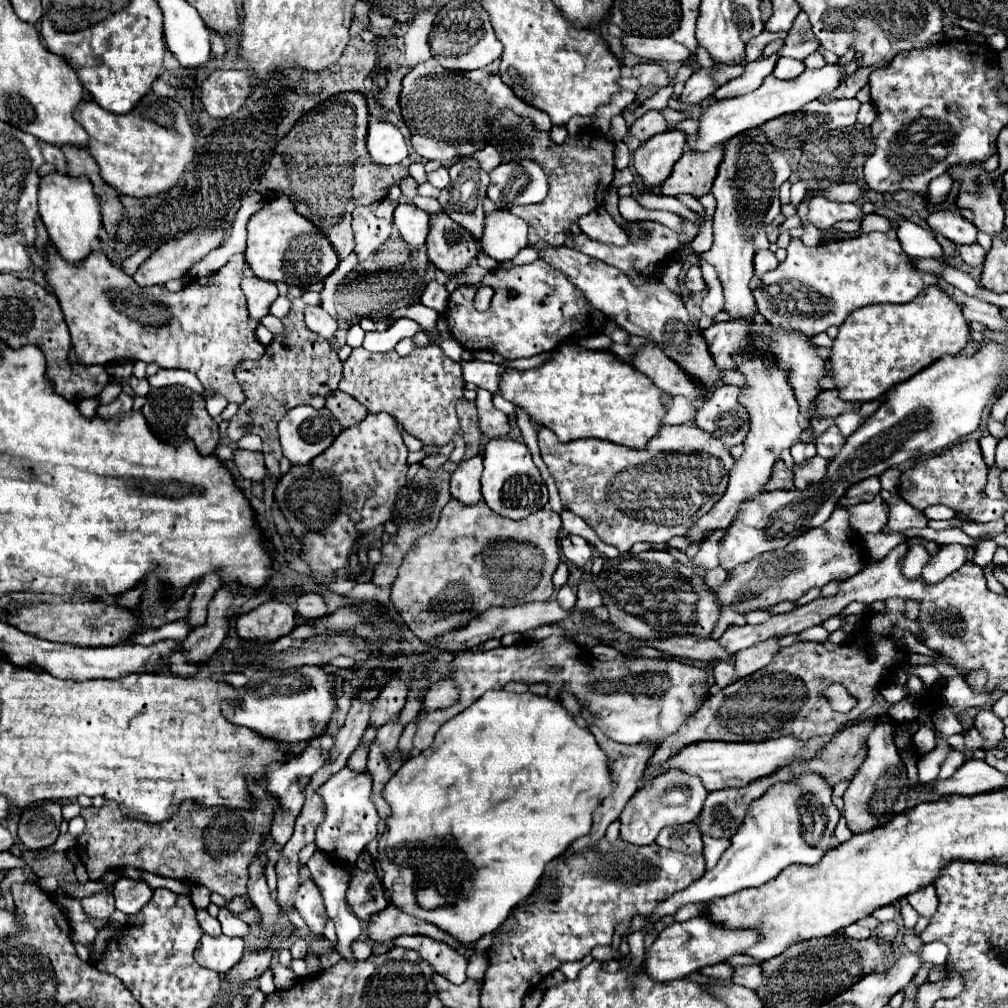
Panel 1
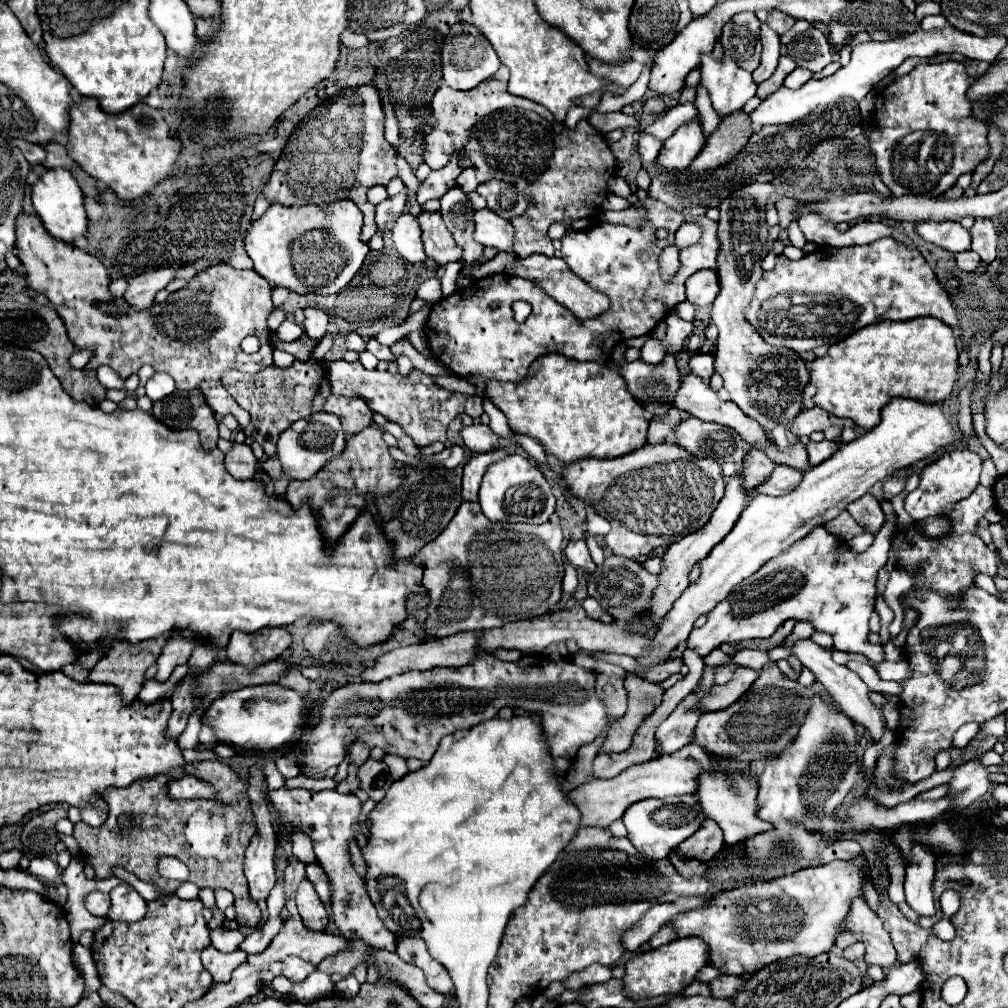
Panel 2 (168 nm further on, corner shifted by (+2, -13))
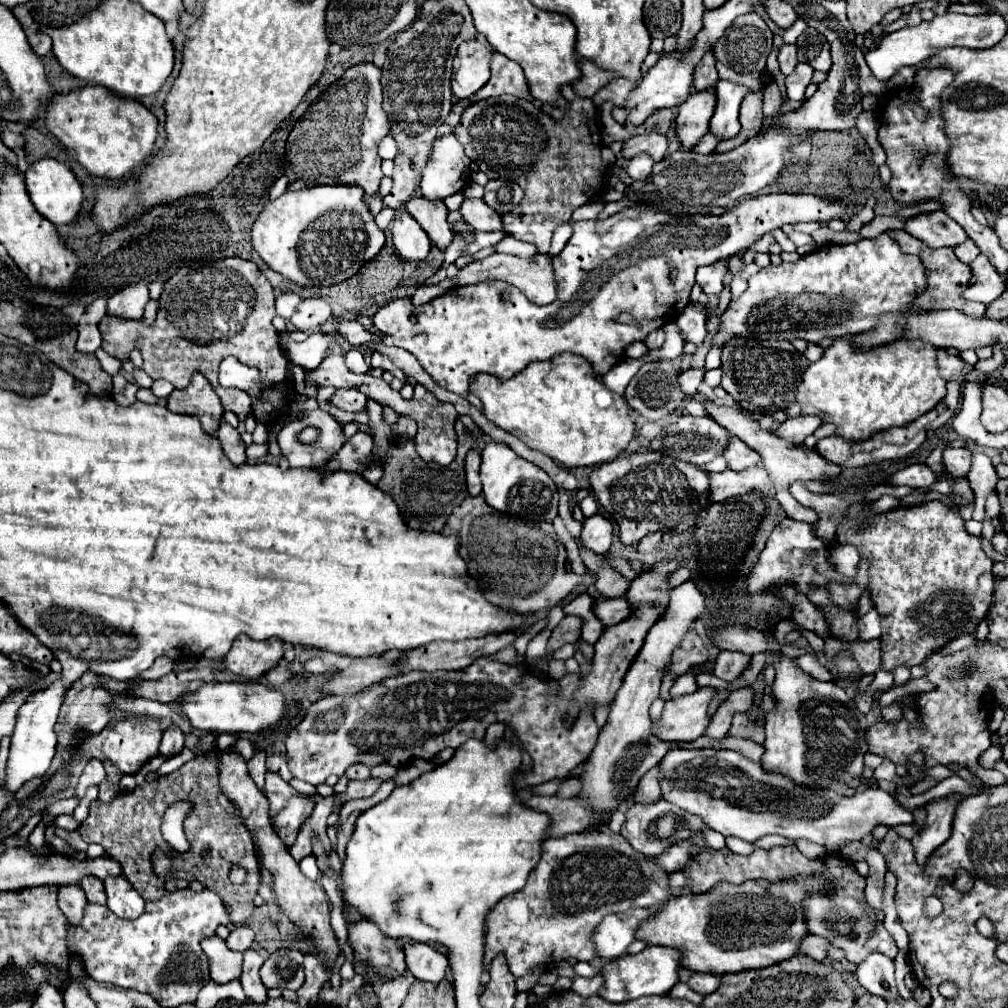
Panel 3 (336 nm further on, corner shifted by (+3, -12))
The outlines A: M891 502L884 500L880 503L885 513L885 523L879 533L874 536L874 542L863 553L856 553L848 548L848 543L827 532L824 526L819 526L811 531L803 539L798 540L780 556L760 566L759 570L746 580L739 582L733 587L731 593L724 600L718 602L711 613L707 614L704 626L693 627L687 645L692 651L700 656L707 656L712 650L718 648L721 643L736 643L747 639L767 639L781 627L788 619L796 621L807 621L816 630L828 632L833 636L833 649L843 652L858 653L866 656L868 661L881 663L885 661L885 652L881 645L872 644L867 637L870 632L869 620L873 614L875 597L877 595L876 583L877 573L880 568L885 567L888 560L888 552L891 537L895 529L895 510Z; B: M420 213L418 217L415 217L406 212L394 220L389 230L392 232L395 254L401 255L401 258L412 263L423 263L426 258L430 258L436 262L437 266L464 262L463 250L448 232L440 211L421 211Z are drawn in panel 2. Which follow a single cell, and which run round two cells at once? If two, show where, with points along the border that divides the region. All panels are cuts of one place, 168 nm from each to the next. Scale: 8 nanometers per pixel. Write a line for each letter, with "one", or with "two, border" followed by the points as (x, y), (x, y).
A: one
B: two, border (417, 217), (416, 220), (420, 226), (421, 241), (426, 257)

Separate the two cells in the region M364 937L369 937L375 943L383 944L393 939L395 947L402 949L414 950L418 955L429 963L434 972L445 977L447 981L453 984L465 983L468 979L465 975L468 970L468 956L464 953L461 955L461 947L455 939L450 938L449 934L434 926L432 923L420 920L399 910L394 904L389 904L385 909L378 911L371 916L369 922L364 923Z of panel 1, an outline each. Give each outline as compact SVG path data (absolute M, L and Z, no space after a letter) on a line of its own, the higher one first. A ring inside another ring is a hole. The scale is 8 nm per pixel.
M389 904L372 915L369 922L364 923L364 937L369 937L375 943L387 943L400 935L426 935L436 941L444 941L454 949L461 949L455 939L450 938L445 931L432 923L406 914L394 904Z
M400 935L393 939L395 947L414 950L429 963L434 972L445 977L453 984L465 983L468 979L465 975L468 970L468 956L461 955L461 949L454 949L444 941L436 941L426 935Z

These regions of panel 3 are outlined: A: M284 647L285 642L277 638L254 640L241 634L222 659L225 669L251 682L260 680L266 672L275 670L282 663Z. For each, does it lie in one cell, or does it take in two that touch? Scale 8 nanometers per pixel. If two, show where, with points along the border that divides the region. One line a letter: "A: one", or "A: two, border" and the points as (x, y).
A: one

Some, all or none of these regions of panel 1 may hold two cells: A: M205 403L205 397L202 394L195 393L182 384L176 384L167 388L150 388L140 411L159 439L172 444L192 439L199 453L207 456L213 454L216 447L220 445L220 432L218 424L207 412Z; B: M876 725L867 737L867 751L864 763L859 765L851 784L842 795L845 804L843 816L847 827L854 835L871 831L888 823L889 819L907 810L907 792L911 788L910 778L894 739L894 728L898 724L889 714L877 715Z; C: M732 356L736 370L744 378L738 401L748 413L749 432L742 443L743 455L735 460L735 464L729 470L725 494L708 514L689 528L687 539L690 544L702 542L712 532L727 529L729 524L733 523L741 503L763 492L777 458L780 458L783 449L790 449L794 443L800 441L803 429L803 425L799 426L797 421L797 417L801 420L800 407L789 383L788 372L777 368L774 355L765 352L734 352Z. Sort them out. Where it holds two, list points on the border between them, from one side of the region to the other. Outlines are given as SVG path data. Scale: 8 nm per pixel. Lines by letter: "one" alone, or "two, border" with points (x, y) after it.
A: one
B: one
C: one

